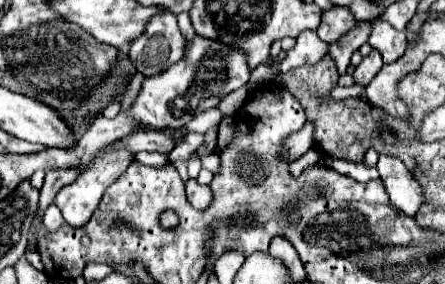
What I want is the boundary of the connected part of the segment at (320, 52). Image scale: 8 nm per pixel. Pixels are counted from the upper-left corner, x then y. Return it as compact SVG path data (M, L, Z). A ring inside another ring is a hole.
M302 31L296 39L296 47L288 51L288 57L282 61L282 71L286 73L292 67L304 65L304 63L318 63L328 55L328 45L318 39L314 31Z

